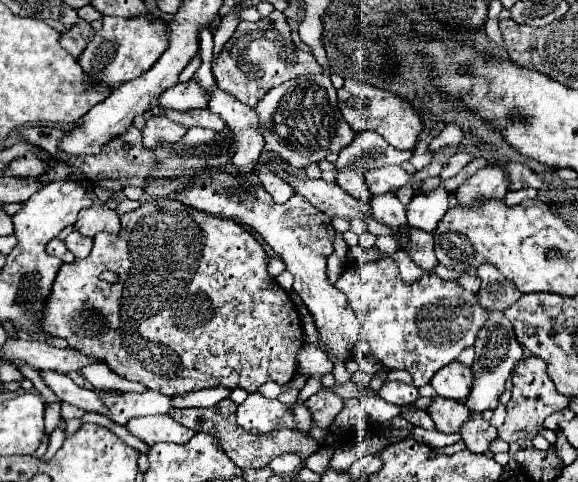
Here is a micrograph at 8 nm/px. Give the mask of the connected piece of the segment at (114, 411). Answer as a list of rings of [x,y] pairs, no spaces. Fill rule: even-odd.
[[[150,389],[146,393],[106,392],[100,391],[99,395],[106,407],[110,409],[110,420],[123,426],[128,423],[130,416],[166,414],[172,407],[168,397]]]

